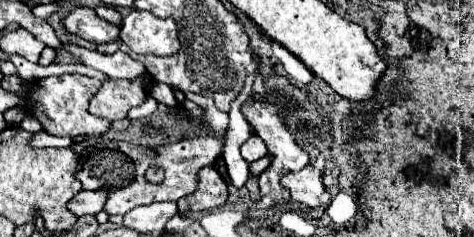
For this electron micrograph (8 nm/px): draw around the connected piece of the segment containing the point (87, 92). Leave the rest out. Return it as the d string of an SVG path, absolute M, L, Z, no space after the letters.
M64 74L64 76L42 78L34 84L30 84L32 100L36 100L36 108L32 110L32 116L40 120L40 124L44 126L46 132L56 134L56 136L78 138L78 136L90 136L90 134L100 134L100 132L104 134L104 132L108 132L110 122L88 114L88 102L98 92L100 86L102 86L100 80L88 78L82 74Z

